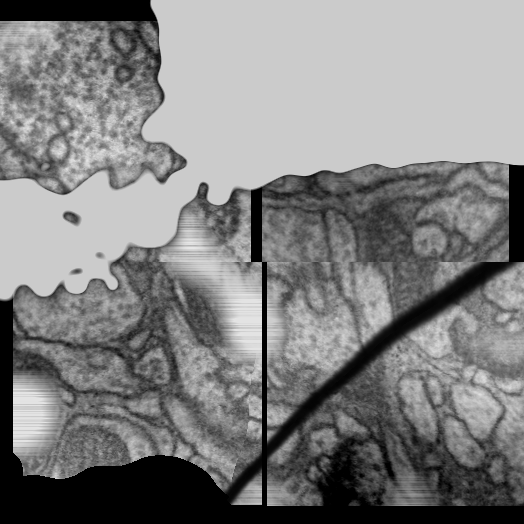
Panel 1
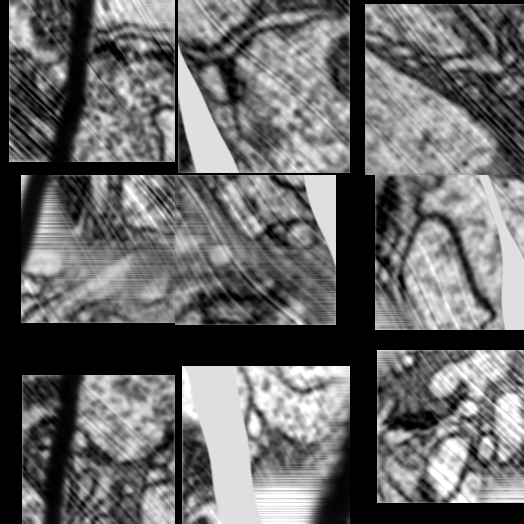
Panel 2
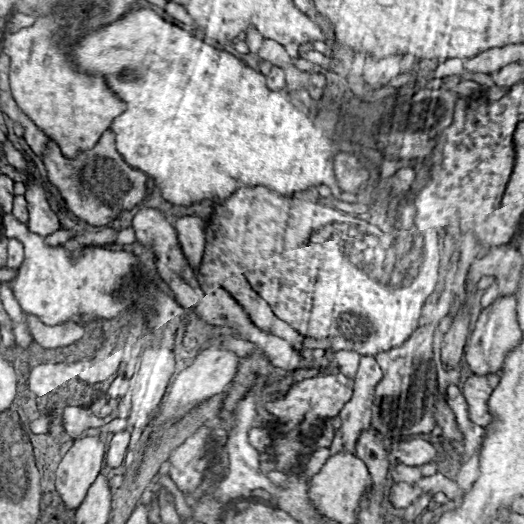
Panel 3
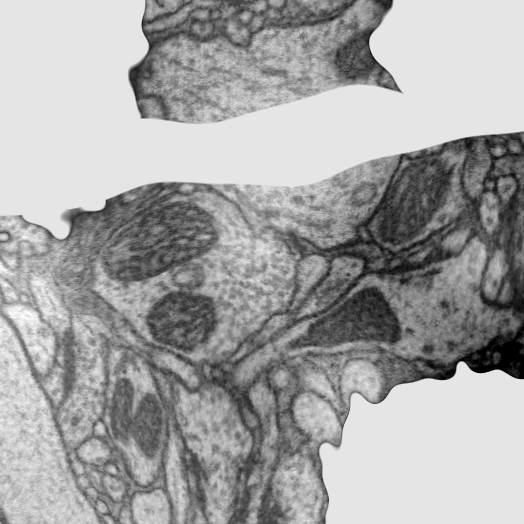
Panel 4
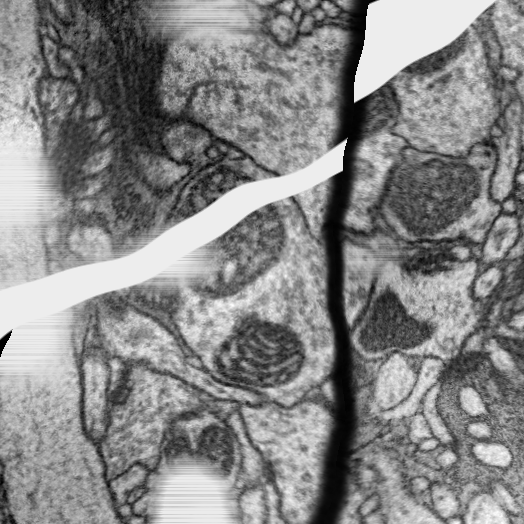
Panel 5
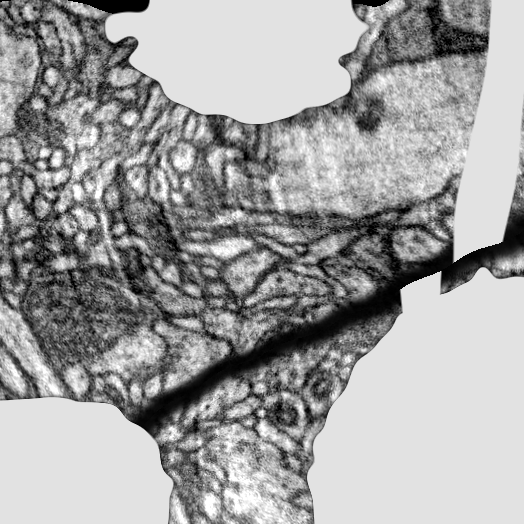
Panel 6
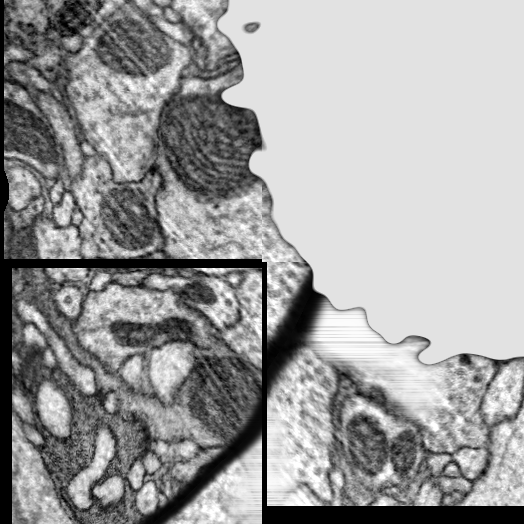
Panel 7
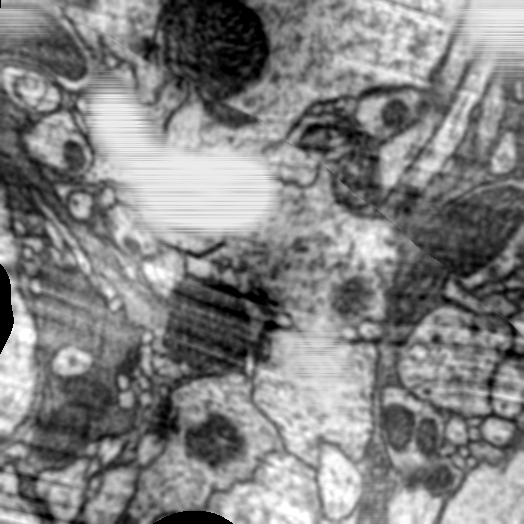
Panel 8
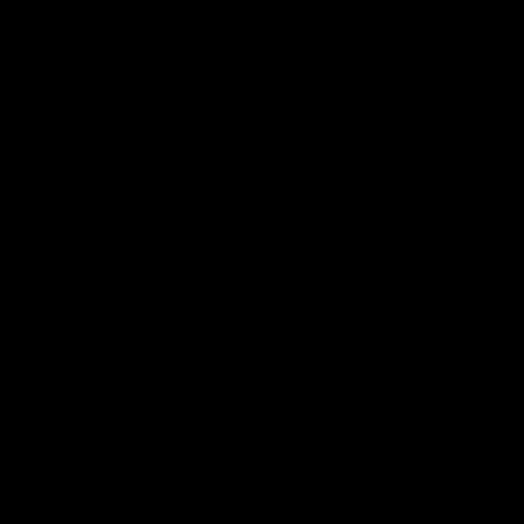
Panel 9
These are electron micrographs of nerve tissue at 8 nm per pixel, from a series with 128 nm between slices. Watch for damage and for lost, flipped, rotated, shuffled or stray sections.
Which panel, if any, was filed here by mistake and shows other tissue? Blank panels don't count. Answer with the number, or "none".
6

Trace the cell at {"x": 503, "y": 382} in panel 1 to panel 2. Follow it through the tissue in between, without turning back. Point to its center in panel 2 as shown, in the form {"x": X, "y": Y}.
{"x": 394, "y": 437}

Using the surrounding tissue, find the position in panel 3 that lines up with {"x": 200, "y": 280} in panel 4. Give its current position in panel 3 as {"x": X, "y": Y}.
{"x": 342, "y": 287}

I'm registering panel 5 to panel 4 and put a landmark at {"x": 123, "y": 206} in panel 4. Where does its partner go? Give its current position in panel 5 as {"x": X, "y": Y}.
{"x": 180, "y": 156}

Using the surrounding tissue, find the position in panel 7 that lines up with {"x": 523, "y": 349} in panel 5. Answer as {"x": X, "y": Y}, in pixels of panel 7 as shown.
{"x": 31, "y": 366}

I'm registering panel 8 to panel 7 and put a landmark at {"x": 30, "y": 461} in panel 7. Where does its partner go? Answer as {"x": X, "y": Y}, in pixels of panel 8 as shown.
{"x": 26, "y": 324}

